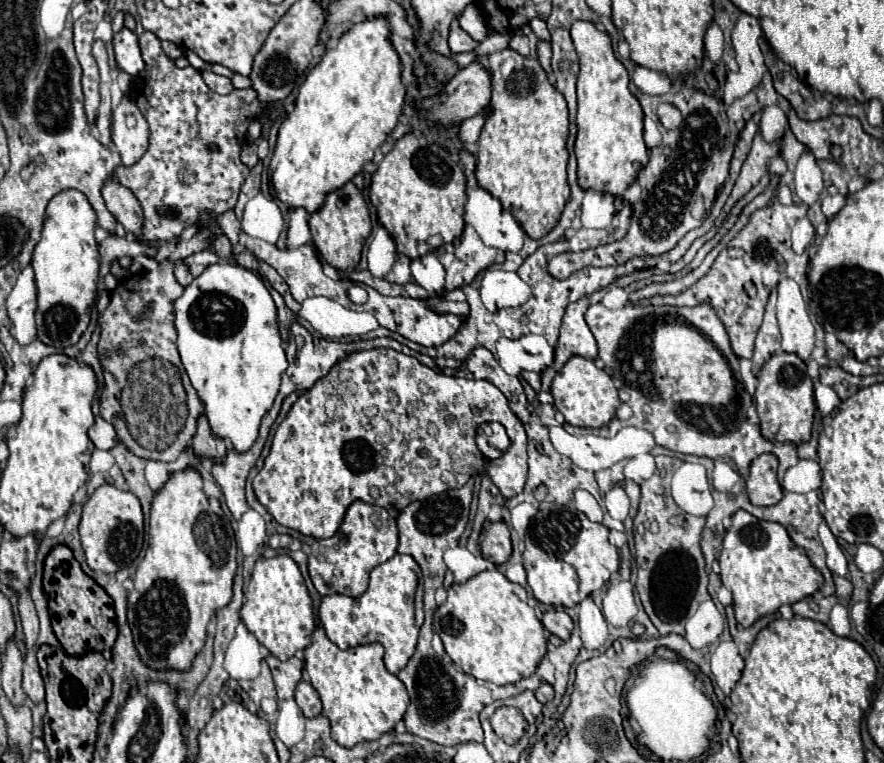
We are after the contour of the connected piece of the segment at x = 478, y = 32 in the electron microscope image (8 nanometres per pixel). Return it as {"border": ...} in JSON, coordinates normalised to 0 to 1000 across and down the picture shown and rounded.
{"border":[[[529,5],[525,10],[525,16],[518,21],[518,29],[520,29],[520,37],[527,39],[536,52],[545,55],[550,50],[550,29],[541,18],[541,8],[538,5]]]}

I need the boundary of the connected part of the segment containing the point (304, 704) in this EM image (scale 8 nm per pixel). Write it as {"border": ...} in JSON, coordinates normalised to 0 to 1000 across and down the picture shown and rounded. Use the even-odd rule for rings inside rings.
{"border":[[[339,894],[337,902],[335,902],[335,923],[339,925],[339,931],[344,933],[346,941],[357,941],[362,938],[364,933],[364,920],[362,920],[362,912],[360,907],[353,902],[351,894]]]}

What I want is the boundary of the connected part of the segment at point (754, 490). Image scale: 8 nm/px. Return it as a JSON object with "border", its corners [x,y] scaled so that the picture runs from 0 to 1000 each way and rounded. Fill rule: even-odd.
{"border":[[[862,595],[848,608],[848,621],[844,626],[844,647],[853,663],[873,663],[885,653],[878,613],[880,603],[876,595]]]}

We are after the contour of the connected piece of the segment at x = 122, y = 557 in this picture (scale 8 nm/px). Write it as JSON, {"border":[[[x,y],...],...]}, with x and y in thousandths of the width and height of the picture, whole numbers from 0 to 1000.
{"border":[[[124,634],[113,637],[95,661],[90,682],[90,708],[97,723],[97,737],[106,750],[129,752],[147,742],[156,731],[163,708],[163,676],[158,655],[149,645],[133,642]]]}

